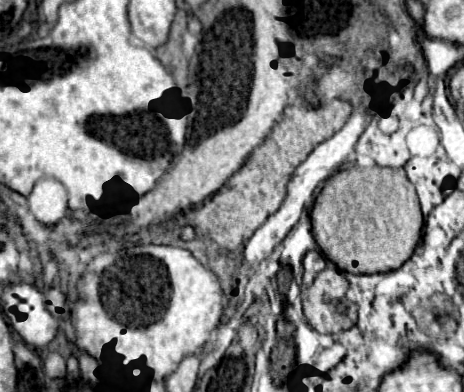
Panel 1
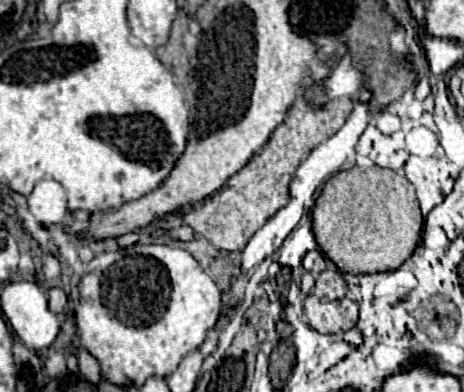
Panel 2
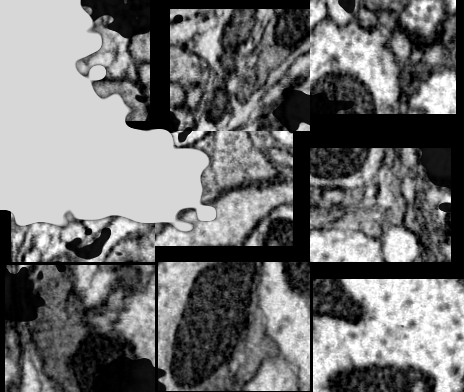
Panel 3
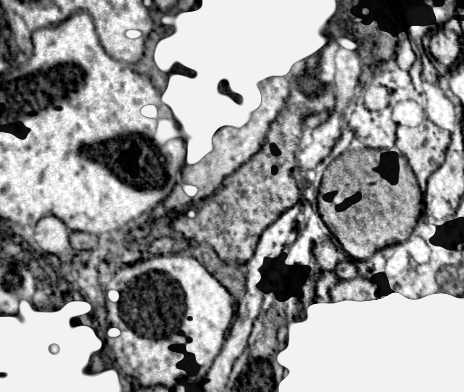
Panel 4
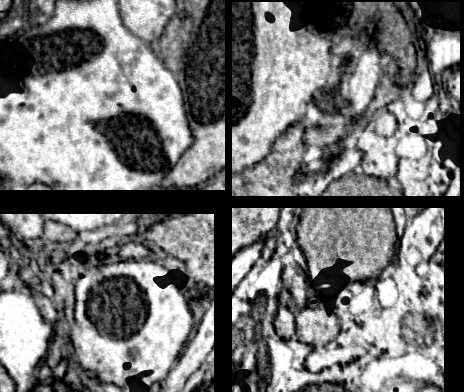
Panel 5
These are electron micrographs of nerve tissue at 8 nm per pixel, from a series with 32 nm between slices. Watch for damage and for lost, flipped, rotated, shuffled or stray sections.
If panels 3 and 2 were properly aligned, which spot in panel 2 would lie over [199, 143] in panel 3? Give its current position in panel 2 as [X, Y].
[257, 229]

